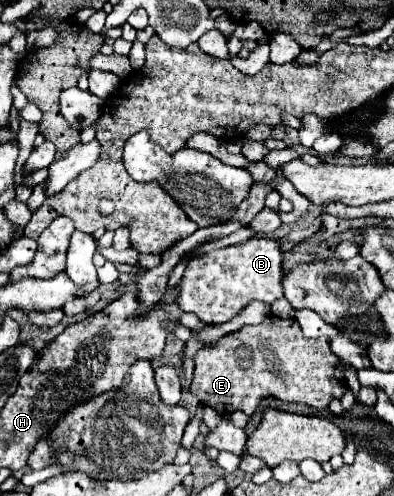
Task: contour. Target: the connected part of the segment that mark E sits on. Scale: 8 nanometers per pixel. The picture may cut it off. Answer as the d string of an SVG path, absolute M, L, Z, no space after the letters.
M270 315L266 323L254 327L246 325L220 337L214 345L200 347L194 355L190 393L196 395L200 403L216 409L220 415L228 415L238 409L252 415L266 397L308 403L324 409L332 397L340 399L344 391L342 361L330 351L330 341L324 337L304 337L296 319Z

